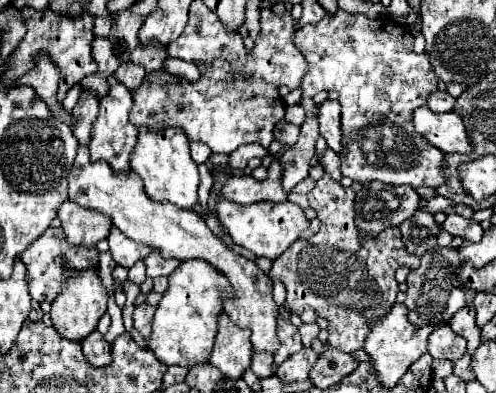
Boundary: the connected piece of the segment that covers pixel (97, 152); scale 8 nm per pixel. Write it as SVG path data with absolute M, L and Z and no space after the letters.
M114 76L108 78L108 86L110 86L110 92L106 94L106 98L100 100L100 114L92 126L92 142L88 146L90 160L92 162L98 162L98 160L108 162L108 166L116 174L132 172L130 156L138 144L138 128L132 126L128 120L128 112L132 108L132 94Z

